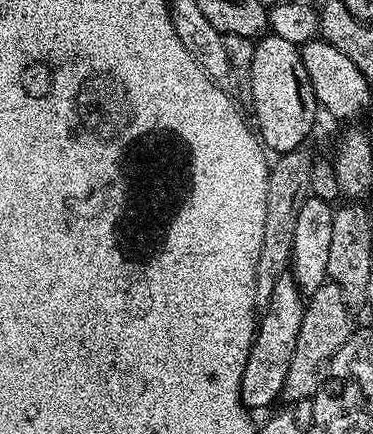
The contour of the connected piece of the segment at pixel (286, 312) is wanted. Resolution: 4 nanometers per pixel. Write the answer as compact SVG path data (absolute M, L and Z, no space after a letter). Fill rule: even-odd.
M284 274L277 279L269 310L261 316L255 329L255 341L245 362L245 374L241 374L241 402L247 409L267 408L282 397L289 362L293 362L293 350L297 350L297 334L301 334L304 307L305 296L296 286L294 276Z

